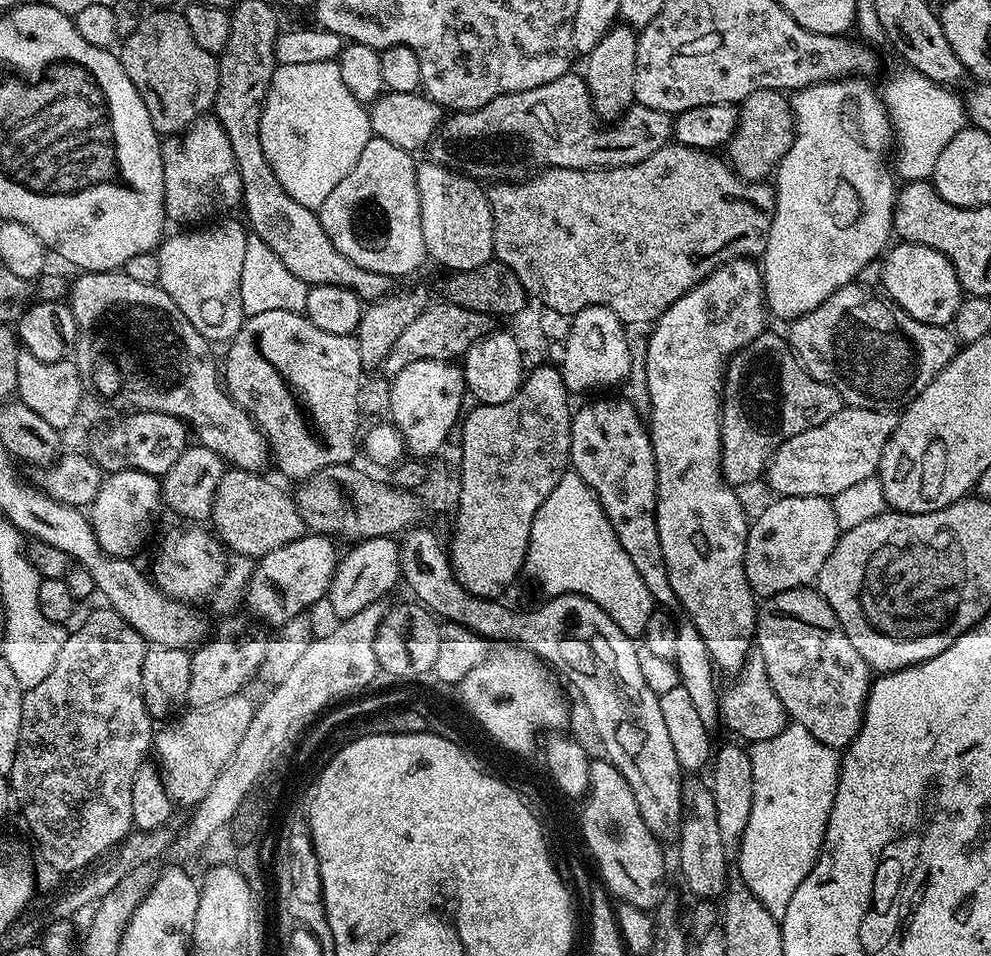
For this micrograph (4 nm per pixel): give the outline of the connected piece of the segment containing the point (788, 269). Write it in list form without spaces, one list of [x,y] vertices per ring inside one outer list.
[[[849,78],[847,80],[824,80],[820,84],[811,84],[809,88],[801,88],[791,97],[792,116],[796,120],[796,137],[786,150],[786,154],[776,166],[774,173],[774,203],[772,206],[772,225],[768,241],[764,247],[762,257],[762,275],[764,277],[764,303],[767,311],[772,312],[783,322],[791,322],[802,314],[812,312],[830,294],[834,294],[842,286],[853,283],[856,275],[866,266],[866,262],[877,259],[885,251],[884,239],[893,235],[892,215],[896,205],[898,191],[897,181],[891,167],[884,168],[884,147],[893,143],[892,123],[888,118],[888,112],[881,103],[881,93],[871,88],[869,81],[864,78]]]

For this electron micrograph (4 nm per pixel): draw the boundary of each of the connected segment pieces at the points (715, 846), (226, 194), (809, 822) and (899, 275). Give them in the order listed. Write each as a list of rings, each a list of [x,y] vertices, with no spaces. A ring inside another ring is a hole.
[[[690,782],[684,784],[684,814],[680,822],[680,831],[678,833],[678,841],[680,845],[676,848],[676,856],[680,859],[680,876],[684,879],[684,884],[693,892],[696,898],[720,898],[723,897],[724,889],[727,885],[728,878],[730,875],[730,857],[724,852],[722,846],[722,838],[718,835],[718,814],[714,811],[714,798],[712,797],[711,787],[707,783],[704,784],[690,784]]]
[[[205,114],[185,128],[179,138],[168,138],[161,143],[162,174],[164,175],[164,214],[169,221],[180,226],[200,226],[213,218],[223,217],[231,208],[239,209],[244,199],[242,174],[238,174],[238,162],[234,162],[234,150],[230,150],[230,138],[222,130],[215,115]]]
[[[789,723],[774,738],[755,741],[750,748],[754,766],[754,806],[740,850],[734,857],[735,871],[750,888],[750,894],[777,918],[786,914],[794,890],[802,886],[815,866],[824,844],[830,810],[840,781],[841,753],[826,746],[806,730]]]
[[[896,242],[887,249],[884,261],[883,291],[888,299],[893,300],[899,308],[906,310],[910,318],[918,318],[918,322],[927,324],[951,325],[960,309],[962,293],[958,274],[954,266],[938,250],[930,250],[930,246]]]

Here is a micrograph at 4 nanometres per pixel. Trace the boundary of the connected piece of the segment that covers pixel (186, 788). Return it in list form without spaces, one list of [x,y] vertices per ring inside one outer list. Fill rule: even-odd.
[[[241,694],[230,700],[185,711],[169,719],[163,725],[165,728],[155,733],[154,760],[172,801],[177,805],[195,806],[206,798],[210,786],[214,786],[218,774],[234,754],[238,742],[242,742],[242,734],[246,734],[246,726],[250,726],[250,718],[254,718],[256,705],[255,699]]]

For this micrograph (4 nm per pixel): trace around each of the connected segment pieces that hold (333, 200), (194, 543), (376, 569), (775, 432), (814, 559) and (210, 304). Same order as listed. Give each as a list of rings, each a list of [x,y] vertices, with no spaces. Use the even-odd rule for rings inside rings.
[[[373,136],[354,162],[354,170],[322,202],[318,210],[322,230],[326,230],[338,254],[346,254],[354,266],[393,278],[408,276],[423,266],[428,251],[422,238],[416,165],[413,153]]]
[[[184,527],[188,528],[180,528],[177,532],[170,533],[161,542],[160,549],[156,552],[156,561],[153,562],[152,568],[150,567],[150,576],[156,587],[174,600],[207,601],[224,580],[226,552],[219,539],[207,527]]]
[[[375,536],[369,540],[353,543],[348,553],[339,557],[332,581],[328,587],[326,604],[332,607],[337,621],[358,614],[358,610],[366,610],[366,606],[379,604],[384,595],[397,583],[401,583],[400,546],[391,536]]]
[[[772,330],[764,331],[761,336],[754,338],[732,357],[730,361],[730,392],[732,396],[725,395],[722,400],[720,413],[720,471],[724,479],[733,486],[748,484],[765,475],[772,456],[794,434],[806,430],[809,426],[822,426],[834,414],[838,414],[842,401],[838,393],[828,384],[818,382],[800,365],[800,359],[792,352],[792,345],[783,335],[780,336]]]
[[[782,496],[773,501],[758,520],[751,521],[744,555],[746,582],[760,598],[811,585],[841,534],[827,496]]]
[[[226,221],[169,235],[156,250],[157,283],[173,298],[191,325],[212,344],[231,341],[246,319],[241,302],[241,276],[249,235],[242,224]]]

